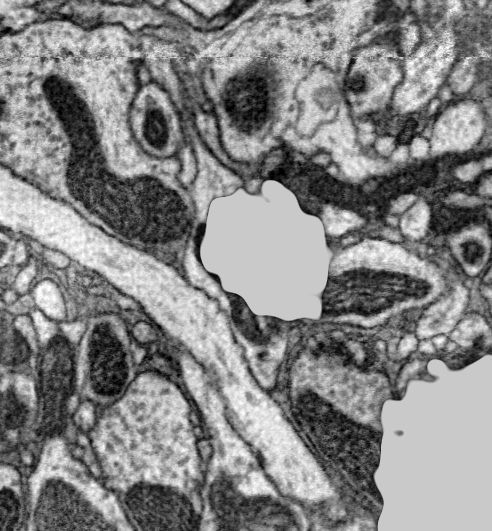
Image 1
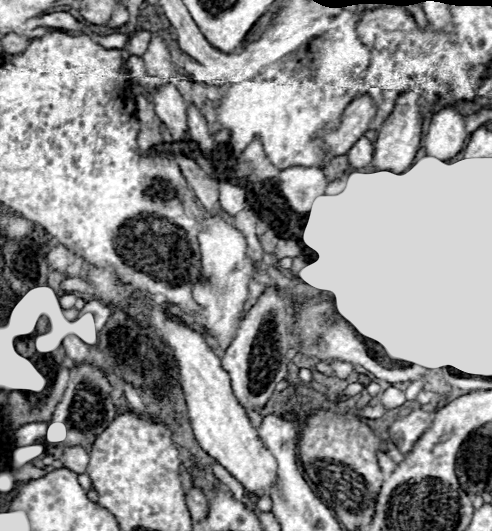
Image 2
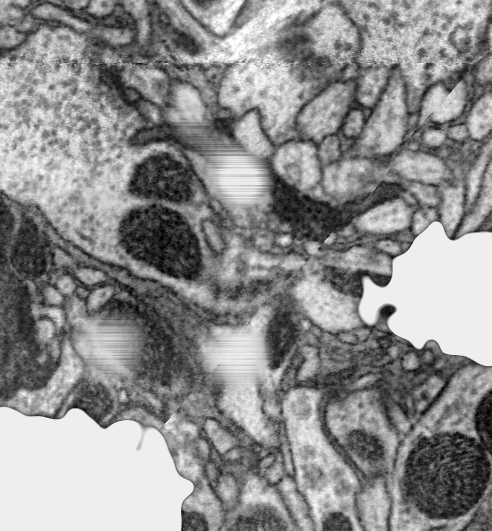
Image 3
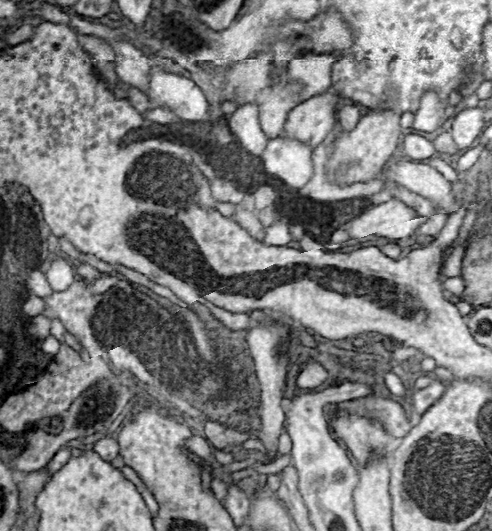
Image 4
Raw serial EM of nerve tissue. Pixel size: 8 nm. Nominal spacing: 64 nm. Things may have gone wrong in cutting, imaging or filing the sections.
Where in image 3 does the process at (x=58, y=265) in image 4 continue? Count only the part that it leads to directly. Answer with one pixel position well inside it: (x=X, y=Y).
(x=65, y=283)

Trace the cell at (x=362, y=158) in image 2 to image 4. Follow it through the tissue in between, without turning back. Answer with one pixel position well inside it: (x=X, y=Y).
(x=348, y=117)

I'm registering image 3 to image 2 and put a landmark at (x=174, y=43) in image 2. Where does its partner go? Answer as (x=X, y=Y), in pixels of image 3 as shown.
(x=164, y=28)

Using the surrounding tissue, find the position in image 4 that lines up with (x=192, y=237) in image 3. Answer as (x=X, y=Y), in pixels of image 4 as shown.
(x=189, y=234)

